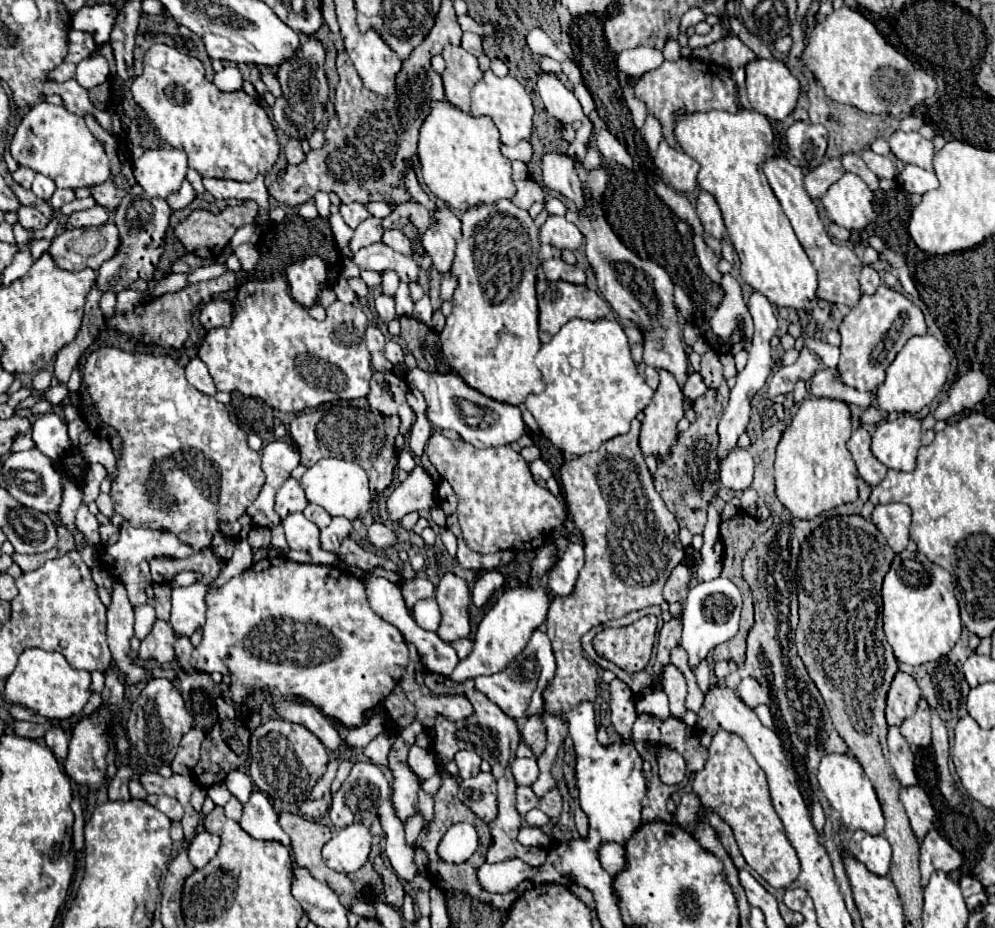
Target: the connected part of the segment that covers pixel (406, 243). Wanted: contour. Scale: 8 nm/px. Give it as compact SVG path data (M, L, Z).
M396 228L384 230L382 242L388 244L390 248L394 248L394 250L400 252L400 254L410 254L410 252L412 252L412 248L410 248L412 244L410 244L410 240L402 234L402 230L396 230Z

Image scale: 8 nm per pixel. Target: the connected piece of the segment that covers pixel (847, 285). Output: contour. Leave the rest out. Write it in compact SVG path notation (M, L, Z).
M772 156L764 162L764 174L778 198L778 202L782 204L784 214L788 216L788 220L792 222L792 228L802 244L802 248L806 250L806 254L810 256L814 268L818 270L818 298L824 298L828 302L834 304L848 304L848 306L856 306L860 300L860 284L858 284L858 276L862 270L862 262L858 260L858 256L845 246L836 246L830 236L824 230L824 224L818 218L818 210L816 204L810 200L810 196L804 190L802 184L802 170L798 166L792 166L786 158L782 156Z

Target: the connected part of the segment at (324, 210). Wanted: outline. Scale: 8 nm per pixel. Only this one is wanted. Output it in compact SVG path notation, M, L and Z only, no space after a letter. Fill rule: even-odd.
M318 192L314 196L314 202L316 202L316 208L318 208L320 216L328 222L328 218L330 218L330 198L328 198L328 194L326 192Z

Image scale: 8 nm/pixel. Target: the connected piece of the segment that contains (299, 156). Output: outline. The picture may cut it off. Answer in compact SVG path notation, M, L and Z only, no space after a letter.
M290 138L286 148L284 148L284 154L288 158L288 164L300 164L304 160L304 152L302 152L302 146L300 146L300 140L296 138Z

